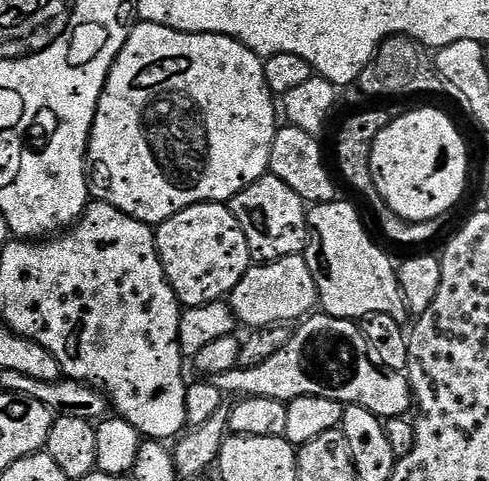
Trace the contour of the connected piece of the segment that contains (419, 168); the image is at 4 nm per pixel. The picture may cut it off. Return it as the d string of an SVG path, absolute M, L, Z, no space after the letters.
M413 109L402 117L394 116L371 151L371 175L379 195L402 219L410 223L436 221L444 218L448 209L453 209L465 193L465 180L469 177L469 149L457 130L457 125L441 109Z

